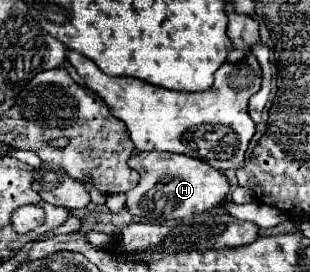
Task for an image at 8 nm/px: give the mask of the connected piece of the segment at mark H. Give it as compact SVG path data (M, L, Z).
M135 153L129 159L129 167L141 175L137 187L127 195L127 209L131 215L143 221L161 221L161 219L183 219L189 215L205 213L215 205L221 205L229 195L231 187L227 177L213 169L209 163L191 159L175 153Z

